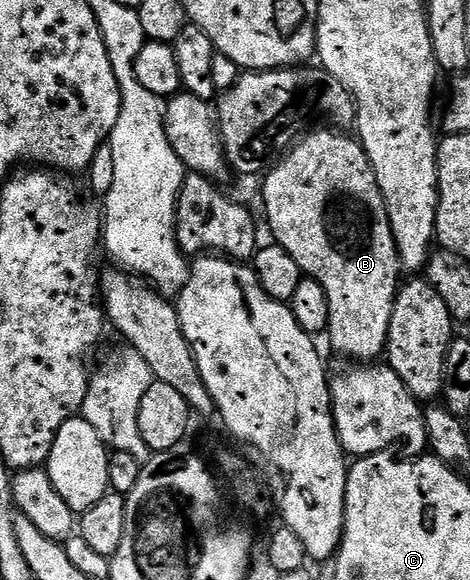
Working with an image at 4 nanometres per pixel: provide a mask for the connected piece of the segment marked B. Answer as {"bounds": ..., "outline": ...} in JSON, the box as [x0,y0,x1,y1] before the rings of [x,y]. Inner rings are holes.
{"bounds":[263,126,402,362],"outline":[[[332,126],[324,127],[328,128],[309,131],[303,137],[305,140],[301,139],[263,177],[264,212],[268,215],[271,239],[298,262],[307,279],[317,280],[322,290],[326,290],[326,302],[330,302],[326,339],[332,343],[333,350],[345,356],[348,362],[376,362],[379,356],[381,359],[385,355],[388,347],[390,318],[402,284],[400,259],[390,230],[390,218],[386,214],[386,202],[382,190],[378,190],[366,150],[355,135],[335,132]]]}

